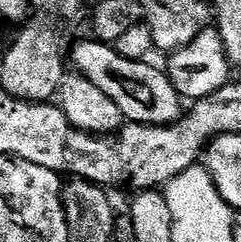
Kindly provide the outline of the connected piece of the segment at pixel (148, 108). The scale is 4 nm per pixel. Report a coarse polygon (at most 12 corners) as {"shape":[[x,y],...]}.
{"shape":[[93,37],[73,70],[132,123],[174,123],[184,100],[165,70]]}

